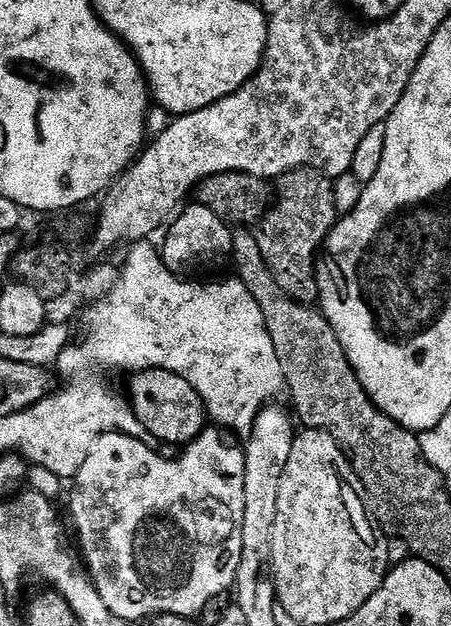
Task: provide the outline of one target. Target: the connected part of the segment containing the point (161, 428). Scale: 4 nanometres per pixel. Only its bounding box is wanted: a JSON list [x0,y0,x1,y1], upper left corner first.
[131,371,207,445]

